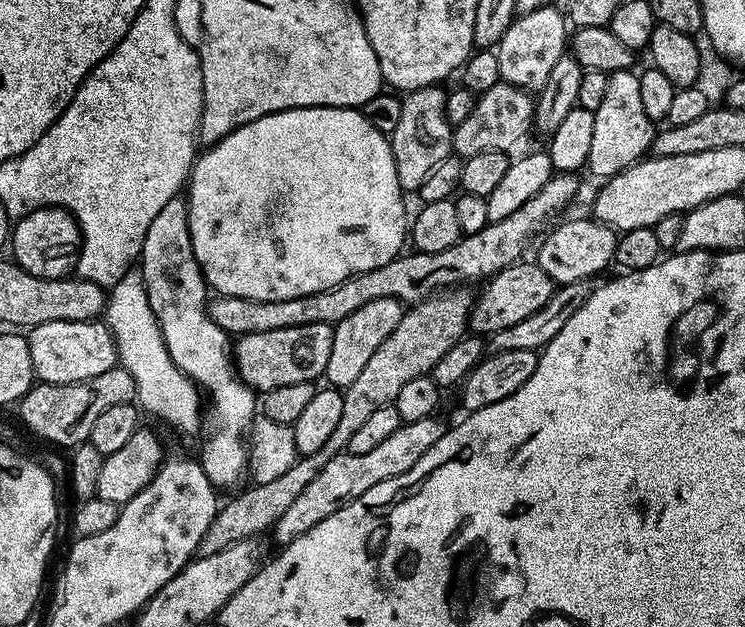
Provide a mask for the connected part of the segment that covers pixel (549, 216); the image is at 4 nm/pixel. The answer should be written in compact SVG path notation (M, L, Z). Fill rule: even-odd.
M557 171L550 178L550 182L546 182L546 186L542 186L542 190L538 194L534 194L534 198L530 198L530 202L526 202L519 210L514 210L514 214L510 214L510 218L502 218L502 222L489 222L482 230L461 235L459 242L450 246L450 250L442 250L438 254L413 251L412 256L401 255L399 258L393 258L390 262L386 262L386 266L378 266L378 270L361 272L359 276L352 276L346 282L335 284L329 292L306 294L302 298L255 300L254 298L234 298L216 294L209 299L208 313L210 318L214 318L214 322L218 322L220 329L228 333L229 337L239 338L246 334L266 334L266 330L286 330L286 326L310 326L314 322L334 326L342 318L354 314L354 310L358 310L358 306L366 306L366 302L374 302L378 298L395 298L401 304L411 306L419 304L421 300L433 295L437 289L447 290L453 286L464 286L469 283L467 280L481 279L480 281L483 281L485 278L495 276L503 268L517 263L523 257L520 255L523 254L524 247L532 239L535 241L541 234L547 233L565 215L563 212L567 210L568 203L580 192L579 178L579 175L571 172Z

